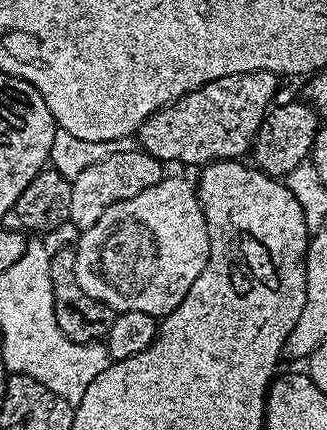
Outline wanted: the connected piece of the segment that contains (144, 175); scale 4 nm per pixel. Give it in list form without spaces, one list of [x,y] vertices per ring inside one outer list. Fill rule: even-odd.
[[[145,150],[133,152],[117,152],[105,160],[99,160],[87,169],[82,169],[71,180],[69,193],[69,213],[67,214],[70,226],[82,229],[93,225],[101,213],[109,205],[117,201],[125,201],[129,197],[137,197],[137,193],[145,193],[153,185],[157,185],[165,178],[165,165],[157,157],[153,157]]]

